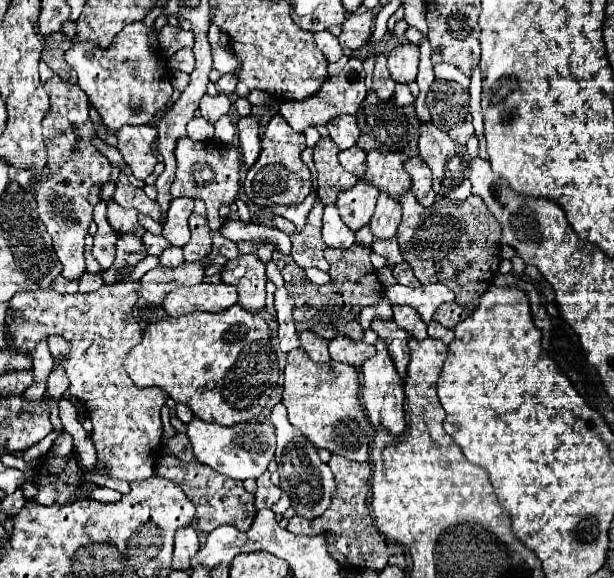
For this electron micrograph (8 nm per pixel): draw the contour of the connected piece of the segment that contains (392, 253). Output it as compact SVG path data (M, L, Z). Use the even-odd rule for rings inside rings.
M374 238L372 250L374 250L376 254L382 254L382 256L388 260L388 266L390 266L390 268L402 262L402 254L400 254L400 248L398 248L396 238L394 238L394 240L378 240L378 238Z

